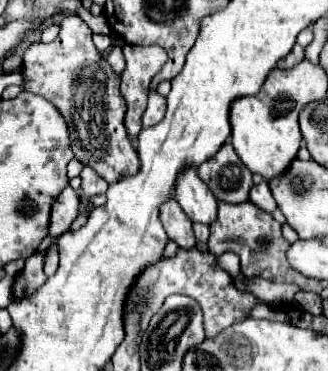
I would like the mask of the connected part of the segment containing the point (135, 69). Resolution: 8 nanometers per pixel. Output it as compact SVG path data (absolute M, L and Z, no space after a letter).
M125 44L123 48L127 66L121 74L121 94L127 100L125 128L133 140L137 142L137 134L141 132L141 116L145 112L145 96L149 92L149 84L153 76L167 62L167 52L161 46L135 46Z

